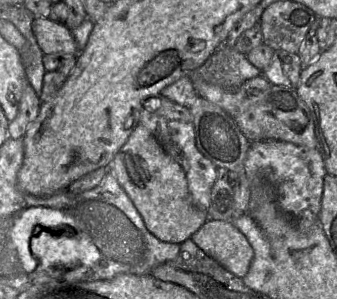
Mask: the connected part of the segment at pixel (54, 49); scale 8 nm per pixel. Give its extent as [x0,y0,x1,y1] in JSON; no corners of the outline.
[32,17,79,56]

